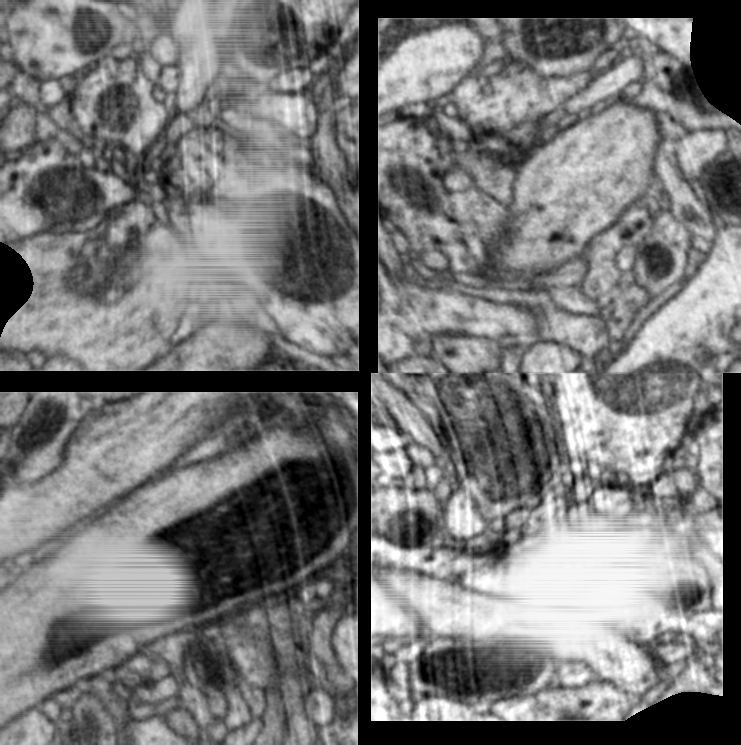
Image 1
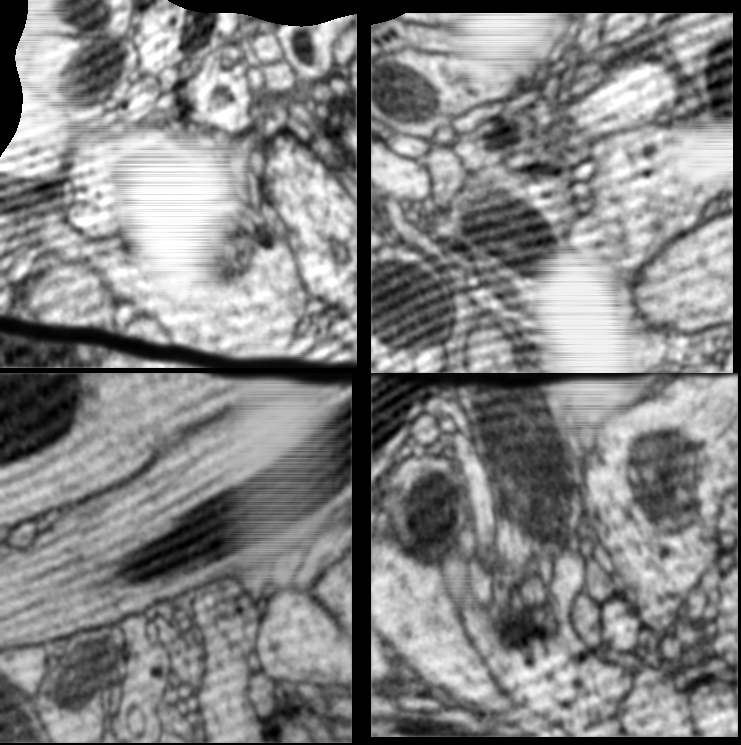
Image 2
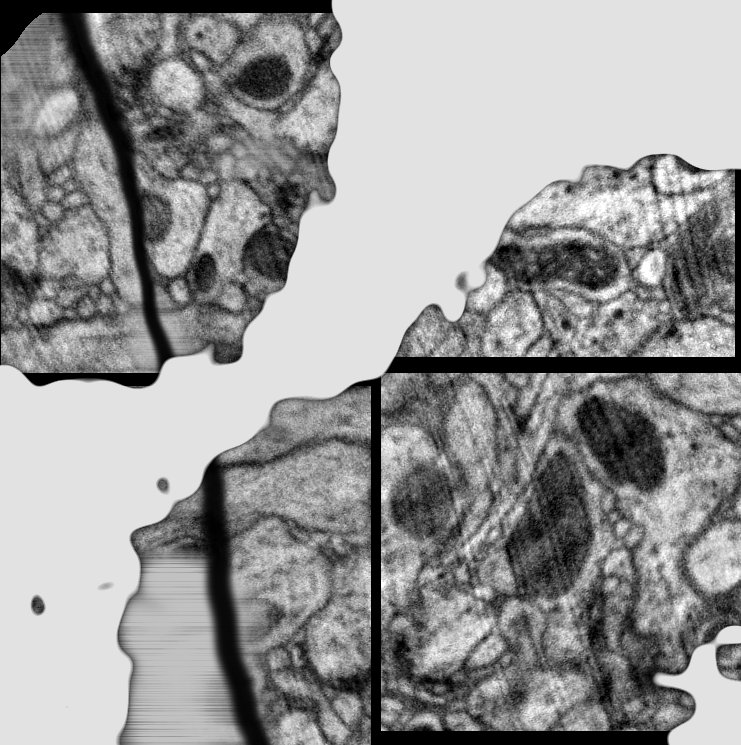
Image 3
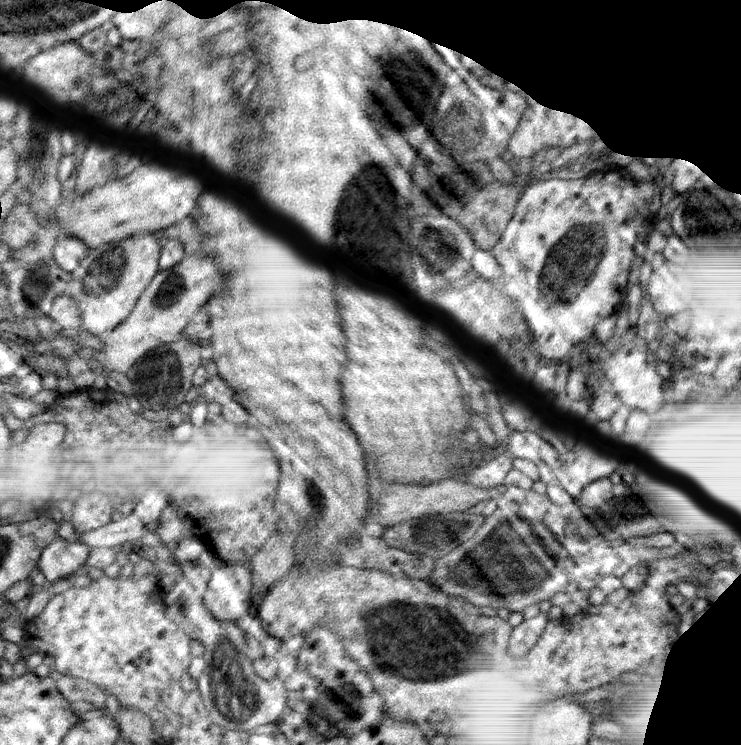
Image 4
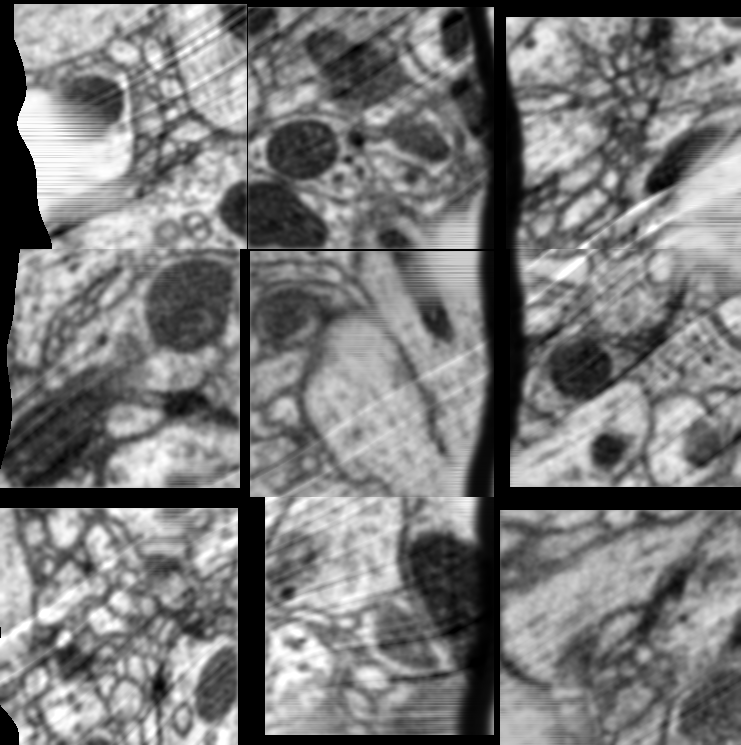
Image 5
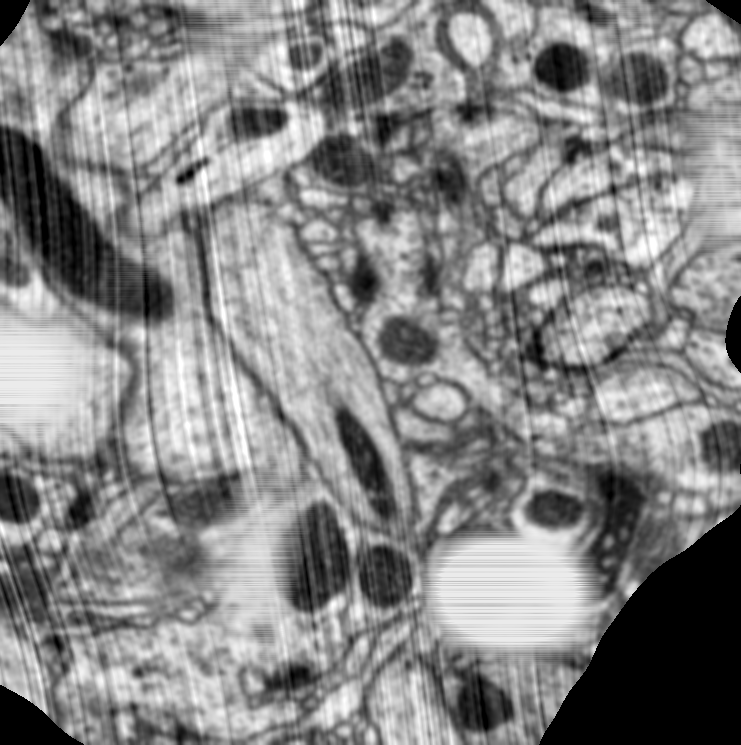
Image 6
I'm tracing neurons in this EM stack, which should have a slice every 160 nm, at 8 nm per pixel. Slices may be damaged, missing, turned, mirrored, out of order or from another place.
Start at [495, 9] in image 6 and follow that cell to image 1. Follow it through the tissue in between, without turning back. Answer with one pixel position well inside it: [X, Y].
[544, 713]

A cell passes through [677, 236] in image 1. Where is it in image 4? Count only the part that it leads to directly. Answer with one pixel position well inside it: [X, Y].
[235, 700]

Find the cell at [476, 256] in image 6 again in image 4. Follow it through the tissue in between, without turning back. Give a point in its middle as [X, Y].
[92, 510]

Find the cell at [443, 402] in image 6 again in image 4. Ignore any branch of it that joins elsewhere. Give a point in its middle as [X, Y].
[227, 592]

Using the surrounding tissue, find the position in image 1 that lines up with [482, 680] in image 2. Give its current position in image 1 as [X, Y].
[463, 609]

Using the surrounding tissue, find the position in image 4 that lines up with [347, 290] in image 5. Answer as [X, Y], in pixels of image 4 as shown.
[389, 544]

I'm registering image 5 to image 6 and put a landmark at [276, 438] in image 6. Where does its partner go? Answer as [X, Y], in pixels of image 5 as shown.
[350, 313]

